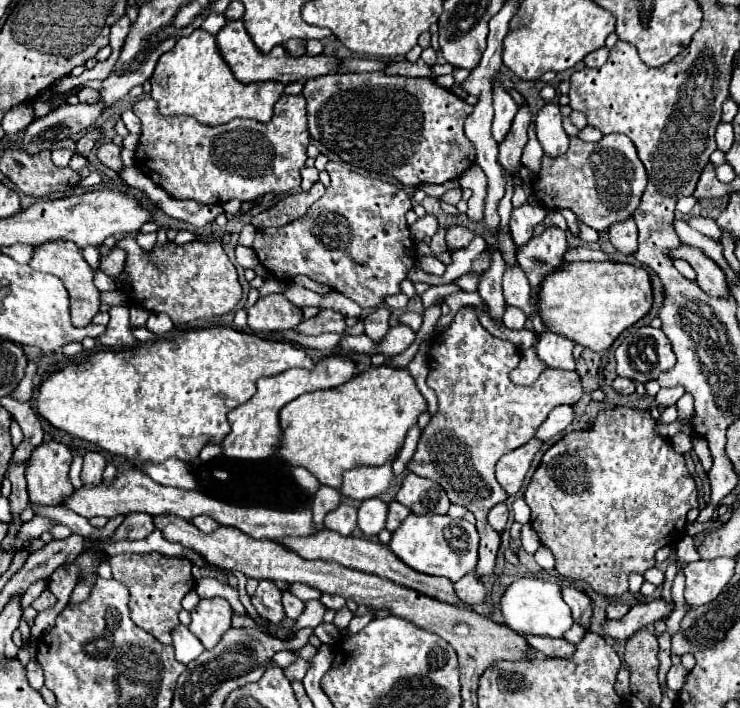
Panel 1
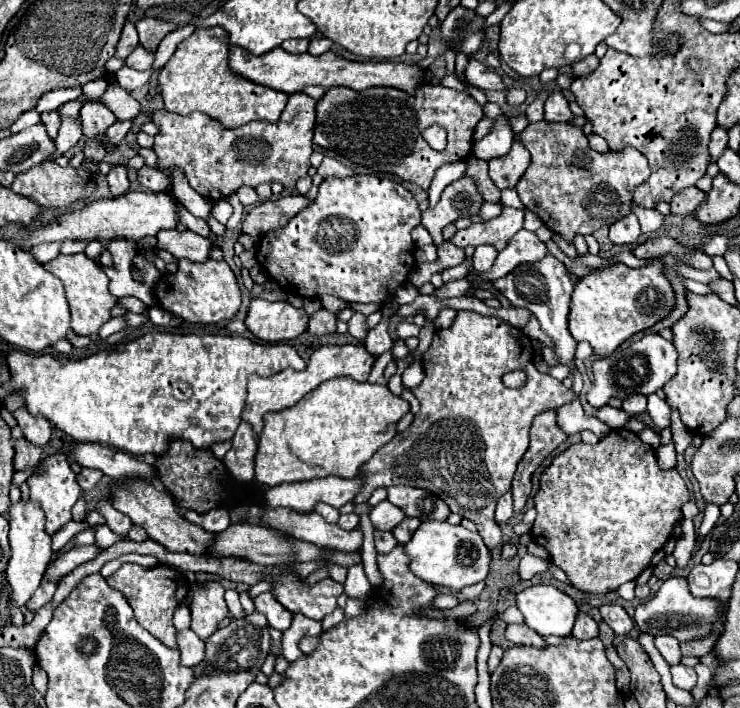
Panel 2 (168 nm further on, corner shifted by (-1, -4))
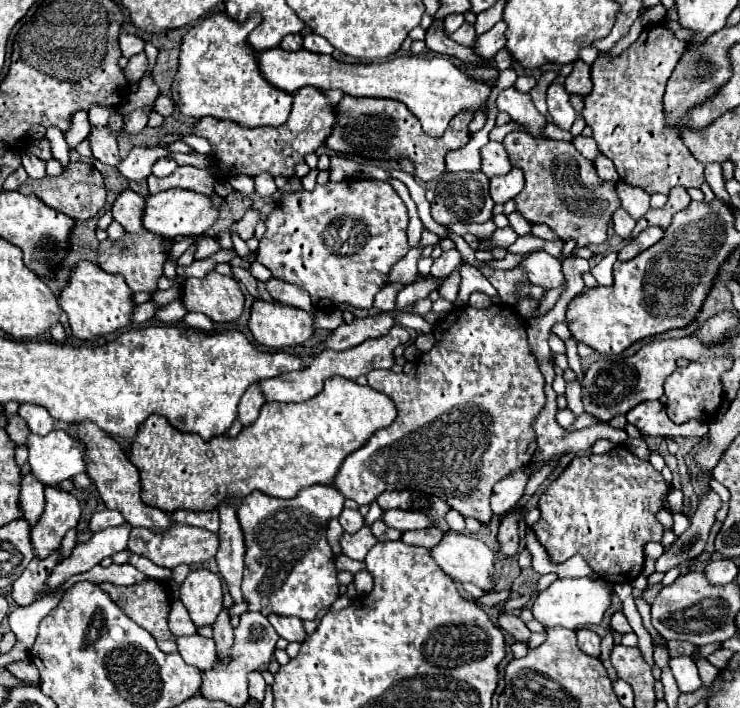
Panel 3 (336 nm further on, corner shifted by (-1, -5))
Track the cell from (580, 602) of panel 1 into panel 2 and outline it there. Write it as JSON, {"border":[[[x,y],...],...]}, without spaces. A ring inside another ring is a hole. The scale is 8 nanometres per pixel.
{"border":[[[581,612],[581,614],[577,616],[577,622],[575,622],[571,634],[573,634],[577,640],[597,638],[597,636],[599,636],[599,626],[597,626],[597,622],[595,622],[591,616],[587,616],[587,614]]]}

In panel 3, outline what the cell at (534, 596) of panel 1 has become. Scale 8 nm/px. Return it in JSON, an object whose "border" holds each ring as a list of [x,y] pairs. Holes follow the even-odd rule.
{"border":[[[557,579],[545,591],[541,591],[531,607],[533,617],[545,627],[565,627],[565,629],[581,629],[587,625],[595,625],[603,619],[603,613],[611,605],[611,593],[603,579]]]}

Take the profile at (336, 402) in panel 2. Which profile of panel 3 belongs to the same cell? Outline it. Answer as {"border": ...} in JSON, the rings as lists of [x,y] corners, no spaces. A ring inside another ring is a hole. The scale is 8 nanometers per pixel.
{"border":[[[333,377],[325,381],[325,389],[301,403],[265,403],[261,409],[259,419],[245,427],[235,439],[229,437],[215,437],[211,441],[203,441],[199,435],[187,435],[177,431],[169,425],[169,421],[161,415],[149,415],[145,425],[139,427],[139,433],[131,445],[131,463],[139,469],[141,483],[143,483],[143,501],[159,507],[161,511],[175,513],[179,509],[189,511],[207,511],[215,509],[221,501],[229,497],[245,497],[251,491],[263,491],[273,497],[291,499],[297,497],[297,493],[305,487],[311,487],[315,483],[333,485],[335,475],[345,461],[347,455],[357,451],[365,445],[365,439],[369,439],[375,431],[389,427],[397,417],[397,409],[393,401],[371,389],[353,383],[345,377]]]}

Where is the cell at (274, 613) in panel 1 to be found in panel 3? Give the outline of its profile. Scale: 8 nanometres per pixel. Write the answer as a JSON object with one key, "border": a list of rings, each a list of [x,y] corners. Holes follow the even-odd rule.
{"border":[[[271,613],[267,619],[275,627],[279,637],[283,637],[287,641],[303,641],[305,639],[303,621],[299,617],[283,617],[283,615]]]}

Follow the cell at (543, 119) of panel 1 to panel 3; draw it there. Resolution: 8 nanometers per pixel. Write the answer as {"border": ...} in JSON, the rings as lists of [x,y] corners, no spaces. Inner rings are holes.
{"border":[[[559,83],[549,85],[549,89],[547,89],[547,107],[549,107],[551,121],[557,127],[569,131],[573,121],[577,119],[577,113],[569,103],[569,93],[565,91],[563,85],[559,85]]]}

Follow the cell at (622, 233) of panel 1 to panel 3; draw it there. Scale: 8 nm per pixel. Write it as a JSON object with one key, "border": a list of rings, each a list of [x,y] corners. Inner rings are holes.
{"border":[[[623,209],[615,211],[613,213],[613,227],[615,227],[615,233],[621,237],[621,239],[629,239],[631,237],[631,231],[635,227],[635,221],[631,219],[631,215]]]}

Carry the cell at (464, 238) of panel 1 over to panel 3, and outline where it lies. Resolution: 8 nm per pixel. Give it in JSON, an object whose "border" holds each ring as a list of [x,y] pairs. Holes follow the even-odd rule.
{"border":[[[451,249],[451,251],[443,251],[441,257],[433,259],[433,265],[431,265],[431,275],[435,277],[449,277],[451,271],[455,271],[461,263],[461,255],[457,249]]]}

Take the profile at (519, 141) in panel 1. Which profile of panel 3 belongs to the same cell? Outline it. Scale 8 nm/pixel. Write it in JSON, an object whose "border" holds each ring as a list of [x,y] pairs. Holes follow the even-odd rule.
{"border":[[[511,167],[509,173],[491,177],[491,197],[495,203],[507,203],[509,199],[515,199],[519,191],[523,189],[523,171],[519,167]]]}

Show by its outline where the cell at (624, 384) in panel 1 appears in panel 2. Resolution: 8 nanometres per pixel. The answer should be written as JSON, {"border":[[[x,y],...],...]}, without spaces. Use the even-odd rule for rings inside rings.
{"border":[[[633,394],[629,396],[625,402],[623,402],[623,410],[629,414],[629,416],[639,416],[647,410],[647,396],[643,394]]]}

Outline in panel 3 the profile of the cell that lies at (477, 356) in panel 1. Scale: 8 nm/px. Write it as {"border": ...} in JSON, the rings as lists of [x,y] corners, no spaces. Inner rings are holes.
{"border":[[[465,305],[451,309],[451,313],[435,325],[435,339],[437,343],[431,351],[419,357],[415,377],[387,369],[377,369],[367,375],[369,387],[395,401],[397,417],[393,425],[375,431],[361,449],[343,461],[333,485],[359,505],[373,503],[383,491],[425,491],[449,503],[451,509],[463,517],[473,517],[487,527],[493,517],[489,507],[493,485],[523,469],[535,451],[531,421],[545,405],[545,379],[535,355],[529,351],[525,323],[509,305],[491,305],[489,309]]]}

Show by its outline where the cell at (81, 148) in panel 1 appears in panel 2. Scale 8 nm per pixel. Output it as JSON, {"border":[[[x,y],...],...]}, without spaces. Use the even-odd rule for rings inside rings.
{"border":[[[127,120],[127,122],[115,122],[115,124],[107,130],[107,140],[111,140],[113,144],[119,144],[119,142],[127,136],[127,132],[131,130],[131,126],[133,126],[131,120]]]}

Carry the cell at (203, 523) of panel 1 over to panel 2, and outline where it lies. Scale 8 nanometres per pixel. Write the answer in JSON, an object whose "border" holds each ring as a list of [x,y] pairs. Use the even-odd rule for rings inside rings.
{"border":[[[217,508],[217,510],[211,510],[211,512],[207,512],[207,514],[197,514],[197,512],[193,512],[193,510],[183,510],[181,514],[183,514],[185,520],[189,520],[189,522],[193,522],[193,524],[197,524],[197,526],[201,526],[203,530],[213,532],[213,534],[223,532],[223,530],[231,524],[229,512],[227,512],[225,508]]]}

